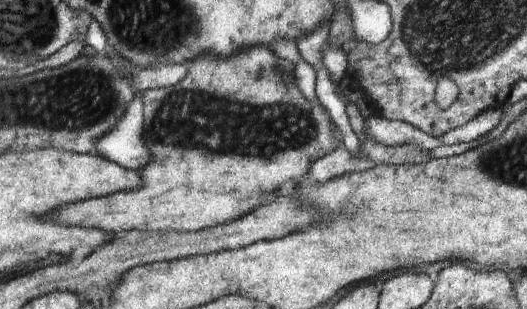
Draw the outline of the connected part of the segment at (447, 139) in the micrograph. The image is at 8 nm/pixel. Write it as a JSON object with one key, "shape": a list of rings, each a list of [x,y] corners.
{"shape":[[[486,109],[484,113],[480,113],[466,125],[451,129],[448,133],[440,136],[440,143],[442,143],[442,146],[448,146],[477,140],[478,138],[483,139],[491,131],[494,131],[495,127],[500,125],[502,114],[502,109]]]}

